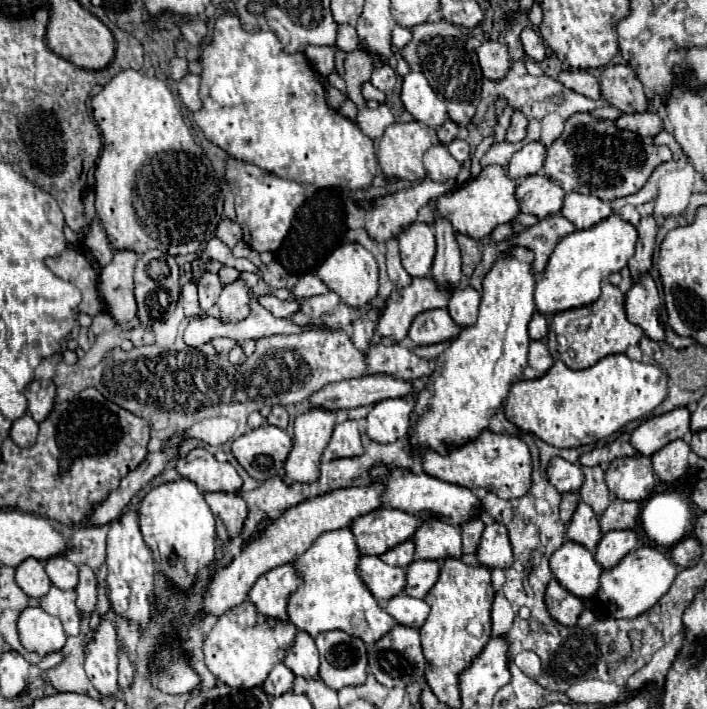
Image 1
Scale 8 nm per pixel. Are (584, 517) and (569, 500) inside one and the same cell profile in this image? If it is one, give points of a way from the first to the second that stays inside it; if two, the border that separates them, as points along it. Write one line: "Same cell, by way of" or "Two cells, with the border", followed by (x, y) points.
Two cells, with the border (567, 526), (568, 523), (571, 521), (572, 515), (576, 512), (577, 506), (579, 505), (580, 501)

